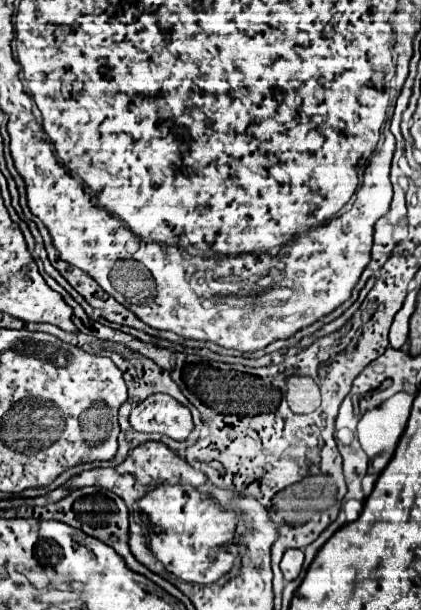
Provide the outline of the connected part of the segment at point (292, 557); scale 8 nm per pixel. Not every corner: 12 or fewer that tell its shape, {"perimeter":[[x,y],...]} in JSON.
{"perimeter":[[287,549],[281,571],[287,581],[297,579],[303,551]]}

